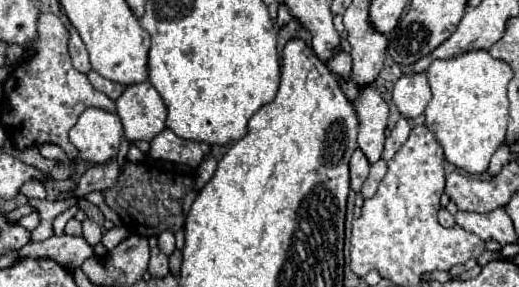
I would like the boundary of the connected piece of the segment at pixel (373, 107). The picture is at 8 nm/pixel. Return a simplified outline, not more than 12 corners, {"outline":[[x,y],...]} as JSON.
{"outline":[[374,86],[354,100],[358,146],[374,164],[384,148],[388,104]]}

